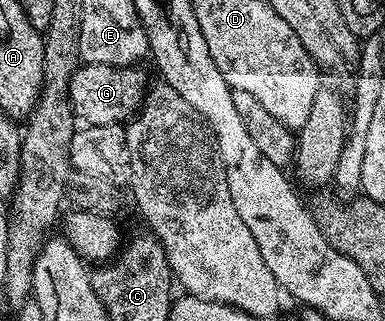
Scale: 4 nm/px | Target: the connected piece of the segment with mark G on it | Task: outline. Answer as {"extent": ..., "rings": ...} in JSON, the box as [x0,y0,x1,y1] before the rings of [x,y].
{"extent":[69,63,149,127],"rings":[[[89,63],[75,71],[69,87],[71,107],[84,124],[96,127],[110,123],[126,124],[135,118],[149,90],[147,75],[142,66],[110,67]]]}

